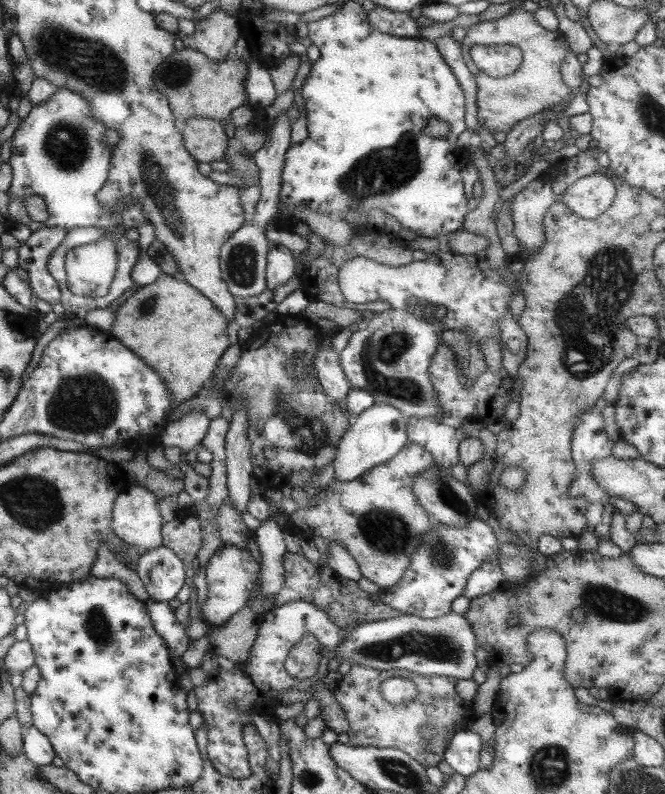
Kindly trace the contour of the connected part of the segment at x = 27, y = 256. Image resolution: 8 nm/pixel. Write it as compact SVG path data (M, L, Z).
M58 226L38 227L16 250L16 266L27 273L29 286L36 298L49 305L59 303L60 290L47 272L47 257L61 244L65 233L66 230Z

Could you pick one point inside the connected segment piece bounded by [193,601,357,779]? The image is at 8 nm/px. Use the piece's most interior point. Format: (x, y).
(254, 684)

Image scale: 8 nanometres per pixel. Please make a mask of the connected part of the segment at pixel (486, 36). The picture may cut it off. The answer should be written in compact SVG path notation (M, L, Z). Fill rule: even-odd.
M513 7L505 16L495 20L478 22L467 30L460 43L462 60L477 84L477 121L490 132L509 132L516 122L537 115L545 110L566 104L572 93L562 82L560 67L570 49L564 35L558 30L543 29L535 20L535 14L521 7ZM474 45L511 45L521 51L522 62L514 75L492 78L479 71L469 59L468 51Z

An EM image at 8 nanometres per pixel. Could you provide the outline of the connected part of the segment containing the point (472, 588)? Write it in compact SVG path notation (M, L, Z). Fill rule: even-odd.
M488 561L482 563L475 571L471 572L461 596L471 600L475 596L492 594L494 591L502 589L504 578L501 574L502 572L497 566L493 566Z

